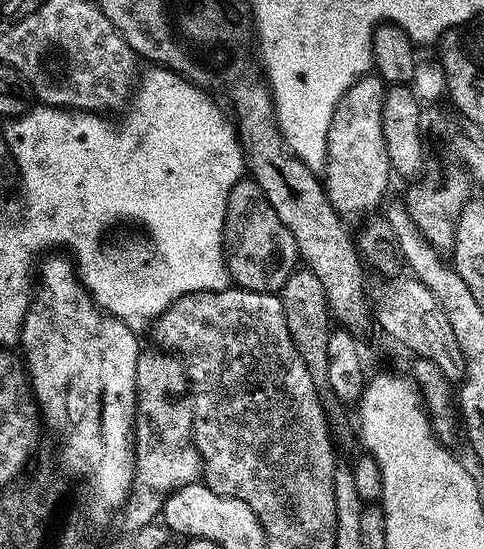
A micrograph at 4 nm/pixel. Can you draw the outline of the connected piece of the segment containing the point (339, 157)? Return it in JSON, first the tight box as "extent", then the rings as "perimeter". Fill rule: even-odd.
{"extent":[322,75,393,216],"perimeter":[[[361,75],[334,108],[328,133],[328,168],[322,181],[328,199],[341,215],[349,216],[355,210],[364,209],[370,212],[379,207],[380,197],[388,188],[388,177],[393,177],[382,130],[383,104],[387,91],[387,85],[380,76]]]}

